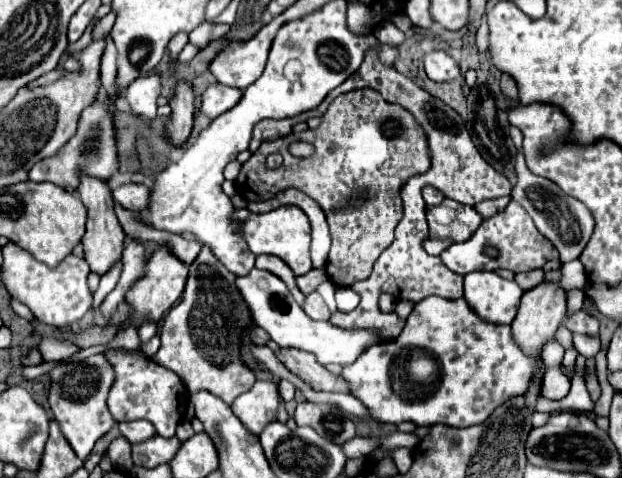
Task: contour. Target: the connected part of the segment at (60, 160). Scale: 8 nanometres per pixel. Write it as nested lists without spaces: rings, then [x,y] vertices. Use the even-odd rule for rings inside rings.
[[[92,102],[78,120],[78,130],[76,134],[68,140],[68,144],[54,156],[44,158],[40,162],[36,162],[30,170],[30,180],[32,182],[52,182],[56,186],[62,188],[78,188],[80,178],[82,176],[92,176],[92,178],[100,178],[102,182],[110,184],[110,180],[114,178],[114,174],[120,170],[120,162],[118,162],[118,146],[116,146],[116,136],[114,136],[114,118],[110,112],[112,102]]]

